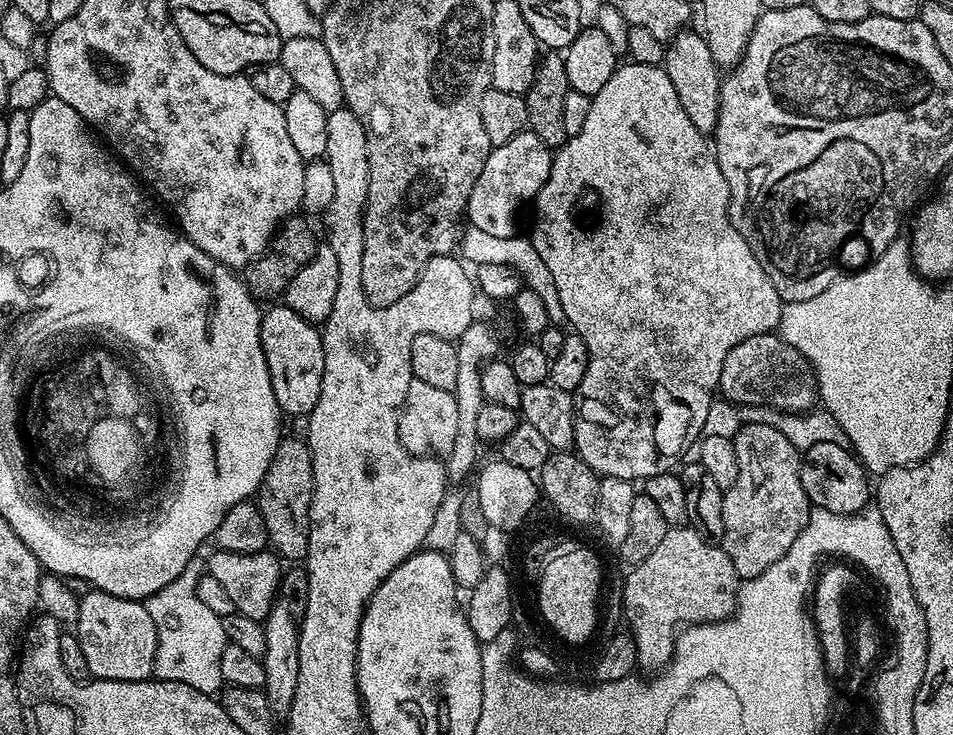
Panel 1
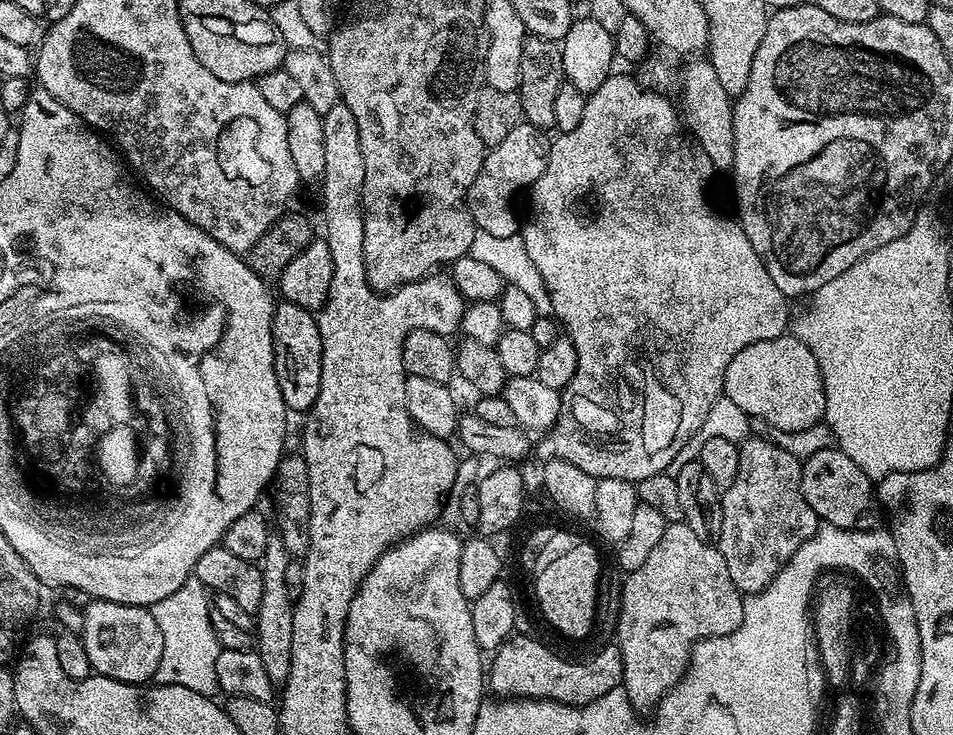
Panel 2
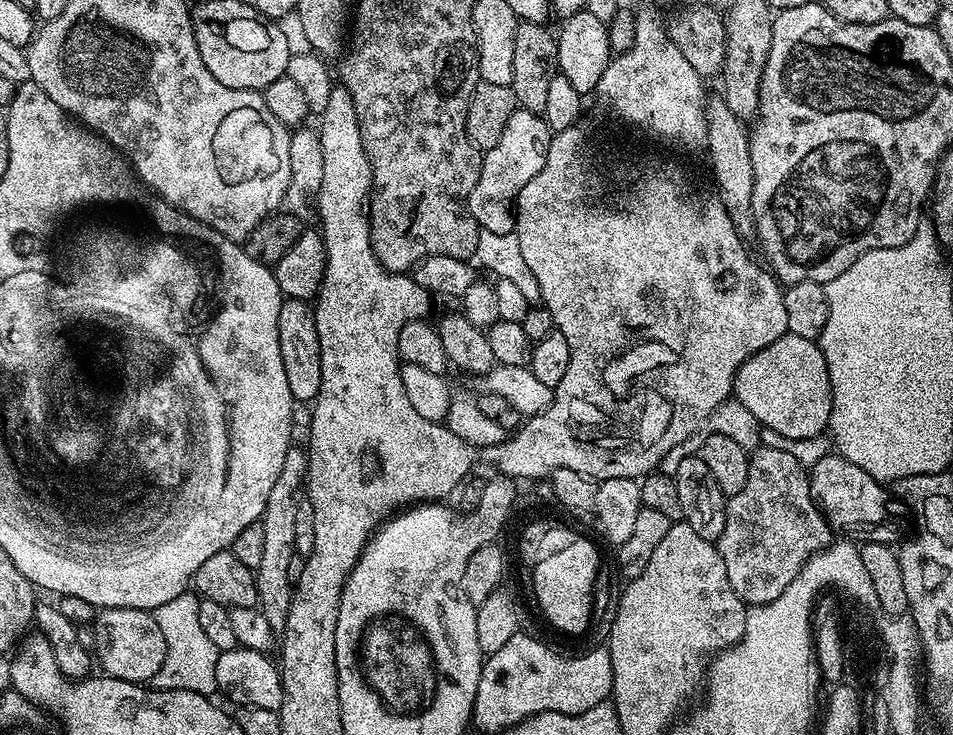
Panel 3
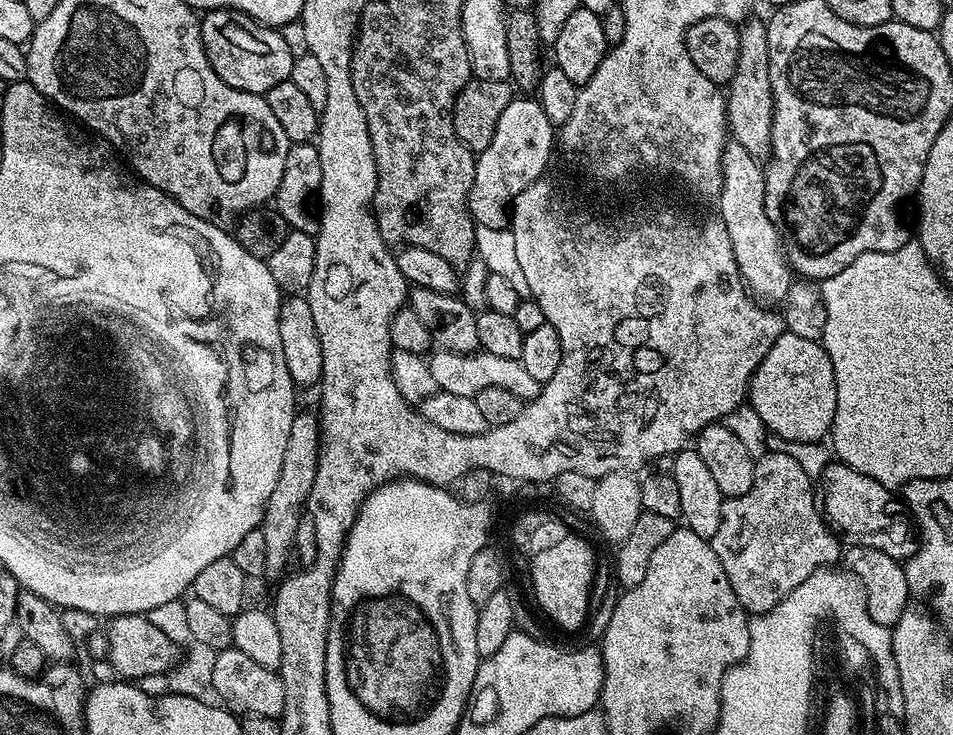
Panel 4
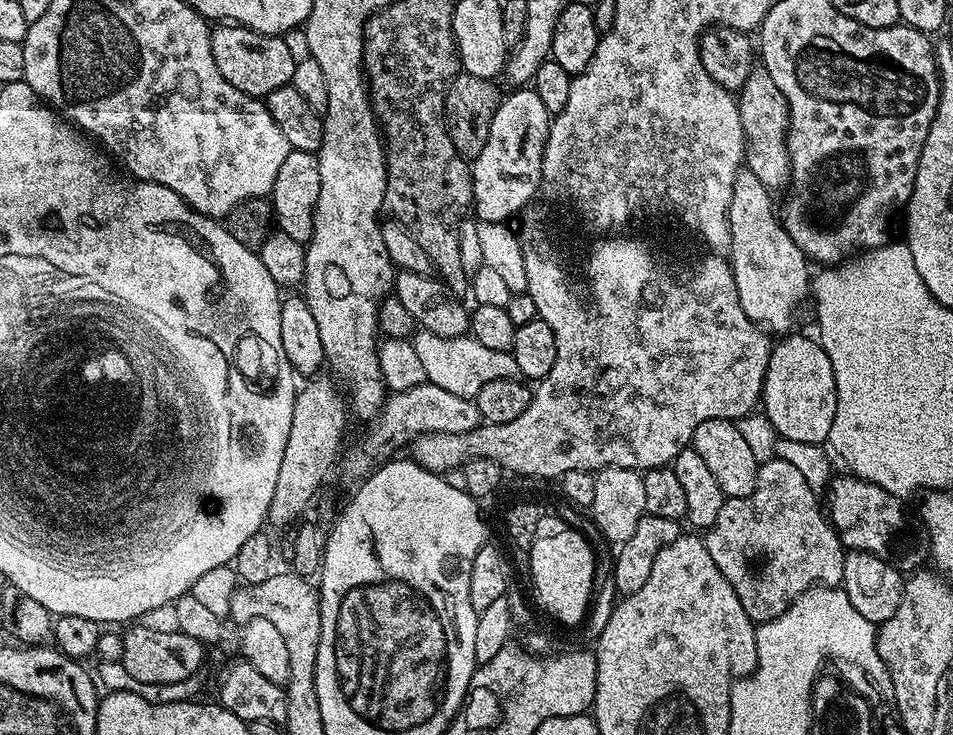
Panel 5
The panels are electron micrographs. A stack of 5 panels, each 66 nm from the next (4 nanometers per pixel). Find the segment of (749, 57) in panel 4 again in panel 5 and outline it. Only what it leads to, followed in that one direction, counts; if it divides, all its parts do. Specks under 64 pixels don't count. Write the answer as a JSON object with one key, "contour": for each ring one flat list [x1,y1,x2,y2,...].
{"contour":[[753,66,750,76,741,86,736,96,738,114,742,118,744,135,744,154,747,171,762,182,769,190,783,189,787,185,792,171,788,157,788,103,774,83,774,78,762,66]]}

